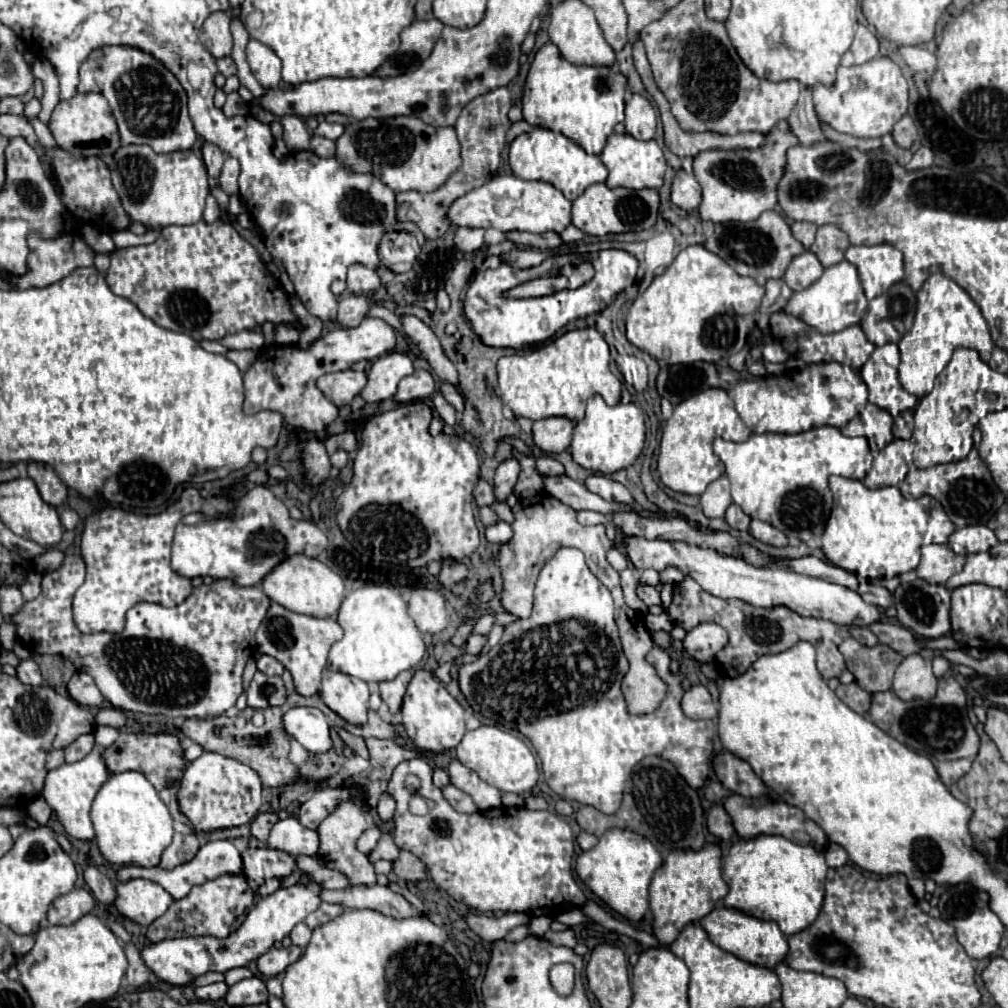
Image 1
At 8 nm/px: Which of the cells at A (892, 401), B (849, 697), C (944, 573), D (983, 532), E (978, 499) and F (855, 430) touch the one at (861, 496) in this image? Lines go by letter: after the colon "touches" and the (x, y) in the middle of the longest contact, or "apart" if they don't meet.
A: apart
B: apart
C: touches (920, 553)
D: touches (950, 535)
E: touches (934, 498)
F: apart

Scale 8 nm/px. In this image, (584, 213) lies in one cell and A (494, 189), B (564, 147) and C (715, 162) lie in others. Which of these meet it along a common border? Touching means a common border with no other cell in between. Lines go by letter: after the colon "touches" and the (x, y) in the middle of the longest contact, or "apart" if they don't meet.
A: touches (570, 212)
B: touches (586, 189)
C: apart

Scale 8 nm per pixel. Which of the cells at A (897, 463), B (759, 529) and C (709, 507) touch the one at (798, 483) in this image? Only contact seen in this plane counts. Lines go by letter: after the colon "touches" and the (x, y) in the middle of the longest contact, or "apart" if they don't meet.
A: touches (872, 464)
B: touches (773, 526)
C: touches (729, 486)

